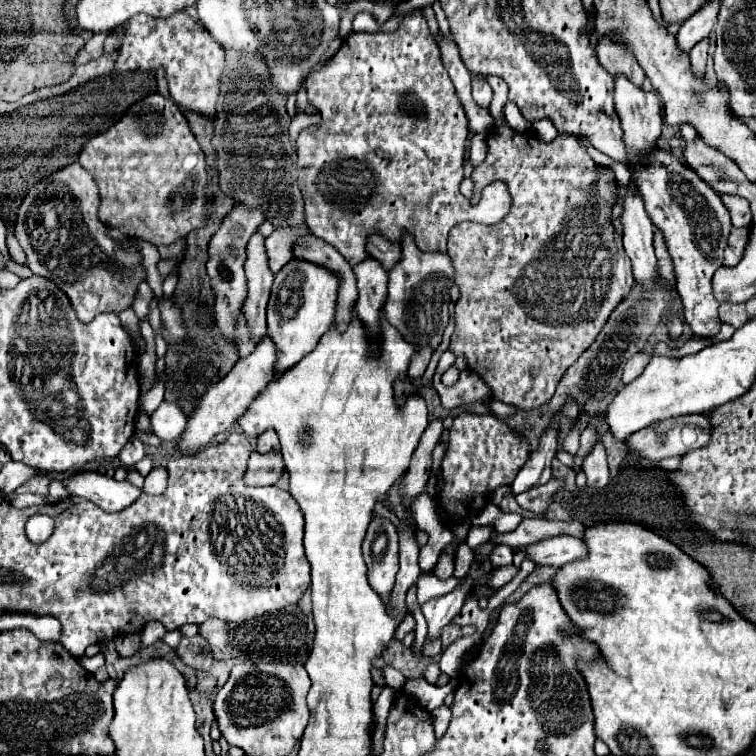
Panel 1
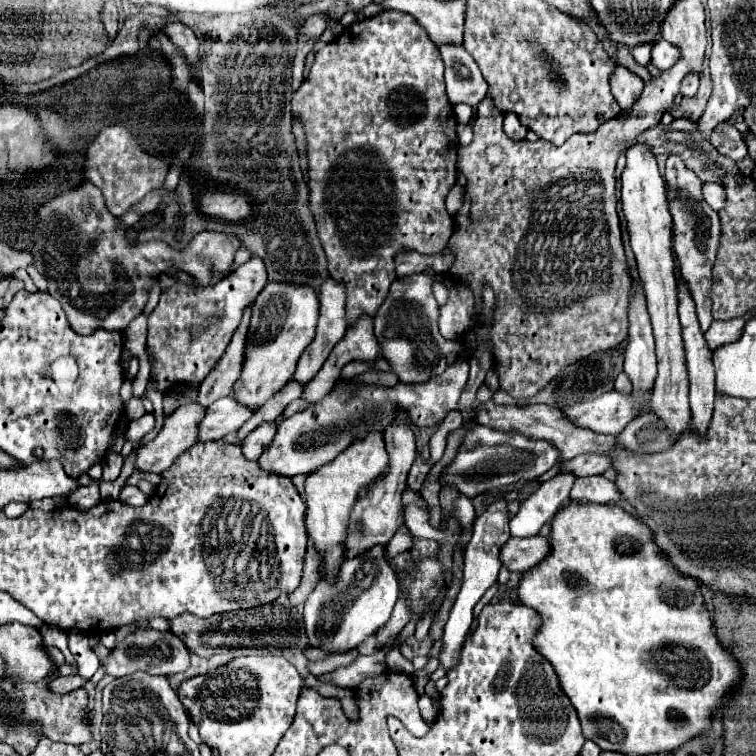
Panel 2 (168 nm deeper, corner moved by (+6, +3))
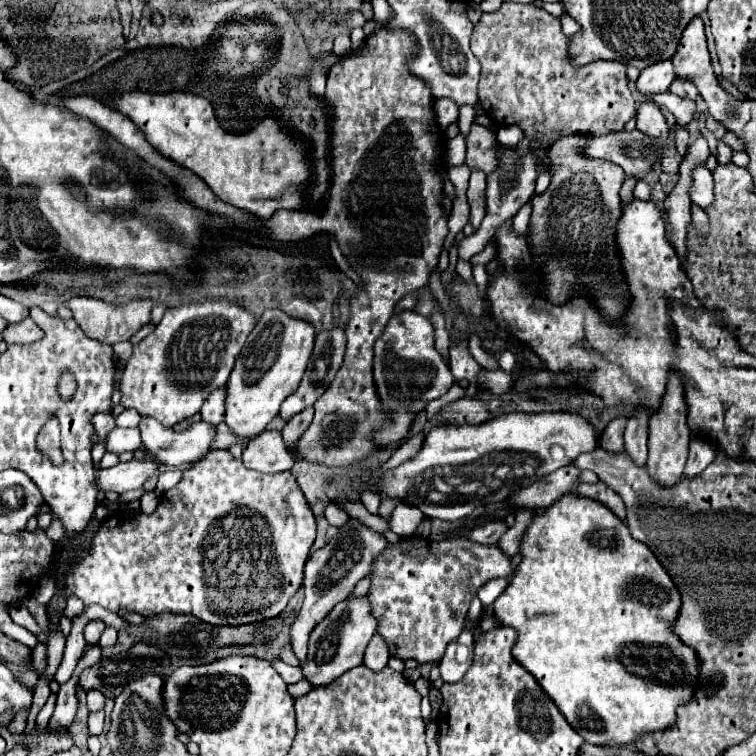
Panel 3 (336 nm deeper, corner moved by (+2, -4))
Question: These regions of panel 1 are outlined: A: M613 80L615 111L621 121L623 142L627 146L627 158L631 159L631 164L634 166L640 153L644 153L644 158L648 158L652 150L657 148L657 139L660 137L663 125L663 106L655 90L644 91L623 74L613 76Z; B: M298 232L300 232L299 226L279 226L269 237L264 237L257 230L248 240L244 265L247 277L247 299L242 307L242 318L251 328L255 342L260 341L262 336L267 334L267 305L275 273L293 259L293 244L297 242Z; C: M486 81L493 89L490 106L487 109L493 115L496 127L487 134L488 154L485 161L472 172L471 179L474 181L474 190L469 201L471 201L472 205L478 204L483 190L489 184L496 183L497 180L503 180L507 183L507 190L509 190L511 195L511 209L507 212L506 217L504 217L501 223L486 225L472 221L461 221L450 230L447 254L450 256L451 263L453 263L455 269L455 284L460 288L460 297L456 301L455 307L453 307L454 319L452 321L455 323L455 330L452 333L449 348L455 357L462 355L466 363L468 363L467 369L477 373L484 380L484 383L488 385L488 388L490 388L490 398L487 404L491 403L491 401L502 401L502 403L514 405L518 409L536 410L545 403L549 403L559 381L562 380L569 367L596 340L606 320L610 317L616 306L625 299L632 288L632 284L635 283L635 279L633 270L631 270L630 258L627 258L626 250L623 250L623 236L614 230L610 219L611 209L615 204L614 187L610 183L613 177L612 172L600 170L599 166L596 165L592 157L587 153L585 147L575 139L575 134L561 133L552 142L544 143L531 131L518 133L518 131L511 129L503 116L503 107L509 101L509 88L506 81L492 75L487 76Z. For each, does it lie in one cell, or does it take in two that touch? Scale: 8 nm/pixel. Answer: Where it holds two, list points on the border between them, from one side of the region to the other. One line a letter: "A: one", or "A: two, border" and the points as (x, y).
A: one
B: two, border (266, 237), (264, 239), (266, 258), (269, 268), (274, 274)
C: one

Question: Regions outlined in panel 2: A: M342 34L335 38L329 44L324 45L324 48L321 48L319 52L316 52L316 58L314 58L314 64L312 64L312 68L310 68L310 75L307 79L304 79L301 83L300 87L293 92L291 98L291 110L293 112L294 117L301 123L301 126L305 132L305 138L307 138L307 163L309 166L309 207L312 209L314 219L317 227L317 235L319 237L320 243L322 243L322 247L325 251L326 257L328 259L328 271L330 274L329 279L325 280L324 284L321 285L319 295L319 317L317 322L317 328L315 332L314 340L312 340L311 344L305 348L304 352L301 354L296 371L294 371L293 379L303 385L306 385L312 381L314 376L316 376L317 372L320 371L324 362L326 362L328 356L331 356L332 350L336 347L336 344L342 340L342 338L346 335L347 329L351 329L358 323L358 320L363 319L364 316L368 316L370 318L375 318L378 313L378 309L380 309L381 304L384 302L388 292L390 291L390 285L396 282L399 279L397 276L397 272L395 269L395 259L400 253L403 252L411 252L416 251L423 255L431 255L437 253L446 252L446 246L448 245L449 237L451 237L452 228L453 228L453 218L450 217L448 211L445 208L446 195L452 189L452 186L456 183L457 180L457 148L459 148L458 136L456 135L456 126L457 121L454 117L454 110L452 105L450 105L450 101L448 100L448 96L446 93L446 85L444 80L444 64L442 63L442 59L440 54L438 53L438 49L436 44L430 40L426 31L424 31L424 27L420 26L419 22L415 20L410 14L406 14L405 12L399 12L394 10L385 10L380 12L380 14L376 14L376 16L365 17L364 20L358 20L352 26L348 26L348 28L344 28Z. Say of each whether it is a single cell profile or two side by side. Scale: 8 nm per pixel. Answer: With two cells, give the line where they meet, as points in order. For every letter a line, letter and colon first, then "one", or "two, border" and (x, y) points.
A: two, border (329, 279), (338, 281), (344, 286), (344, 315), (347, 328)

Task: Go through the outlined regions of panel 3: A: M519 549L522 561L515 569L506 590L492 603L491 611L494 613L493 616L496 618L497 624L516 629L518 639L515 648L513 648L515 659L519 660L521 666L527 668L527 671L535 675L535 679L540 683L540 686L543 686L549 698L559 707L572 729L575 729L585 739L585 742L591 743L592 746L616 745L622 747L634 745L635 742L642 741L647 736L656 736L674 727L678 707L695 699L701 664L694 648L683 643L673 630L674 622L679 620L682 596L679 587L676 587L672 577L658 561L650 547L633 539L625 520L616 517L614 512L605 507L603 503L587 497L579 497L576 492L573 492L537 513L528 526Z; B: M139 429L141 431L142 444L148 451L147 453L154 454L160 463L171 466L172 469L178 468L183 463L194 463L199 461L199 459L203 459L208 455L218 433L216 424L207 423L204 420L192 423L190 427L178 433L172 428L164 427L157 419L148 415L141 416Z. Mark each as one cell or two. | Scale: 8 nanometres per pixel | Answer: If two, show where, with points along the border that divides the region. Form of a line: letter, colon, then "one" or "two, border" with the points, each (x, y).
A: one
B: one

